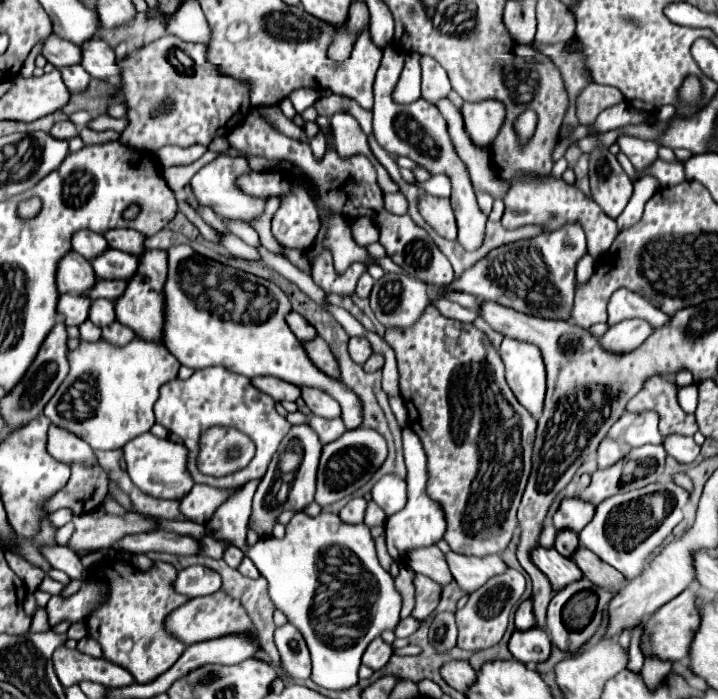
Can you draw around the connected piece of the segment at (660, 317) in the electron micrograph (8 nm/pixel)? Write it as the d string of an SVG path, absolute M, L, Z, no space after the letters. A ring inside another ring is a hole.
M620 288L608 300L608 324L614 326L616 322L622 322L626 318L644 318L654 328L664 326L670 320L670 316L654 308L648 300L644 300L636 292Z

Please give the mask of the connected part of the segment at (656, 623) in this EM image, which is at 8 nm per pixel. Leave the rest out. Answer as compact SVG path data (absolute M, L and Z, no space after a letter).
M684 590L684 592L680 592L680 596L672 598L662 608L658 608L650 616L650 620L644 624L644 634L642 634L642 642L640 642L642 654L664 660L664 662L676 662L676 660L686 658L690 652L692 638L700 624L700 614L698 614L696 604L698 604L696 596L688 590Z

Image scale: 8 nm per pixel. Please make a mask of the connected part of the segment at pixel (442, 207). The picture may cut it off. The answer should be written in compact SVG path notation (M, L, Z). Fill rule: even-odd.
M420 194L418 212L440 236L448 240L456 240L456 220L450 208L450 198L436 198L430 194Z

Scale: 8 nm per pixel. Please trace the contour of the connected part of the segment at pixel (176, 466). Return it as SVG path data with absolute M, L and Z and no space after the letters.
M146 432L124 444L122 448L126 470L132 482L146 494L154 498L168 498L168 500L182 500L194 486L188 470L186 470L186 448L182 444L174 444L170 440L156 438L154 434Z

